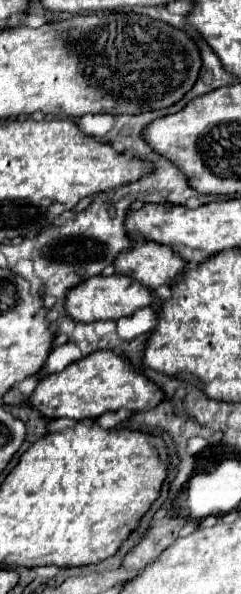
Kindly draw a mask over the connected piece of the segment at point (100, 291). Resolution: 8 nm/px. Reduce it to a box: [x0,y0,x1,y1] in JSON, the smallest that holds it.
[65,274,153,322]

